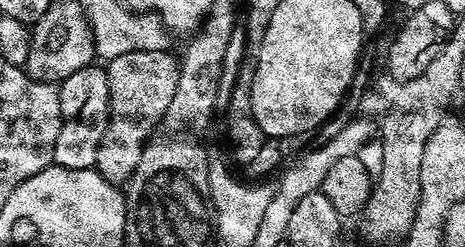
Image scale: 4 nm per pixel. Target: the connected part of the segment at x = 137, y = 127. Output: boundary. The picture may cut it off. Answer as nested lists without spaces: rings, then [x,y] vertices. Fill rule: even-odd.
[[[144,49],[136,53],[120,53],[120,57],[105,64],[110,120],[104,129],[104,137],[100,137],[100,149],[96,149],[93,165],[93,170],[101,173],[104,181],[115,185],[129,183],[132,173],[136,173],[136,165],[140,165],[140,153],[144,153],[146,144],[165,120],[178,84],[179,60],[170,54],[169,50]]]

